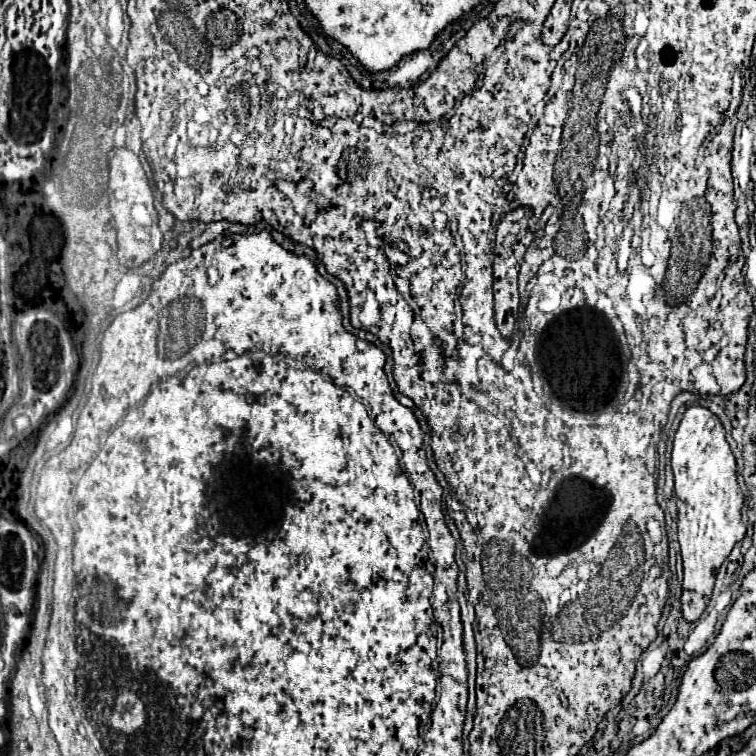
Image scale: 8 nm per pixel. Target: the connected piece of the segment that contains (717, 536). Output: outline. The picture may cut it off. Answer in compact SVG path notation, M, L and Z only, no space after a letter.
M690 407L684 413L674 437L672 471L678 499L678 543L684 561L684 589L680 601L684 619L692 623L704 613L710 601L718 569L732 547L746 535L746 525L740 515L744 495L736 481L736 459L724 437L720 419L706 407Z

